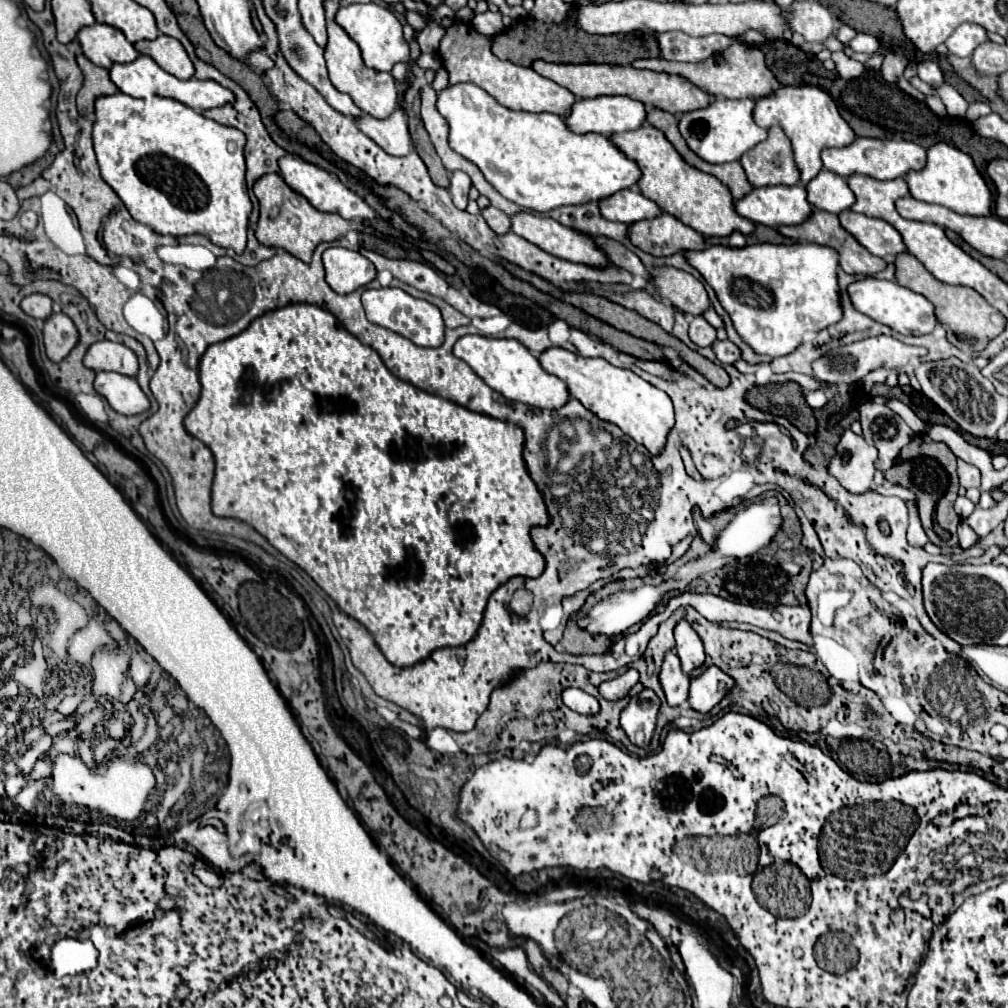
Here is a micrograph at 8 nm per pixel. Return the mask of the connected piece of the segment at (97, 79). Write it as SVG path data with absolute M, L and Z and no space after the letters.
M78 53L76 61L84 73L84 85L76 97L76 103L78 103L80 115L90 117L94 113L94 101L102 95L114 95L118 91L118 87L110 81L108 69L94 65L82 53Z

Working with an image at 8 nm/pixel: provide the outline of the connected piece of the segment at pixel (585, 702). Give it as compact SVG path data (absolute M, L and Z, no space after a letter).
M564 689L562 691L562 701L564 701L566 707L570 707L572 711L582 713L582 715L594 715L600 709L598 701L582 689Z

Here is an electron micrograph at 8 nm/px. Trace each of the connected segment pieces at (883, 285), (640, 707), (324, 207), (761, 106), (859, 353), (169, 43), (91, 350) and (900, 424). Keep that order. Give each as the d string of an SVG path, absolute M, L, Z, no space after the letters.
M866 277L862 281L856 281L848 287L848 295L852 297L854 307L872 317L878 323L888 325L890 329L902 333L902 335L926 335L930 331L934 331L938 319L934 313L934 305L920 293L914 293L894 281L882 281L882 279L874 279L874 277Z
M644 689L630 699L630 703L620 713L620 727L628 739L638 747L648 747L658 715L660 699L652 689Z
M282 157L280 159L280 175L284 177L284 181L298 191L300 195L304 195L318 211L328 211L328 213L338 213L344 219L374 219L378 217L378 213L354 191L350 191L340 179L332 177L328 171L298 159L298 157Z
M780 87L780 93L774 93L772 97L764 97L764 101L756 101L756 123L764 129L778 125L786 133L786 137L792 143L792 153L796 167L800 171L802 185L808 185L820 171L822 171L822 159L820 153L828 147L848 147L856 133L854 129L842 119L838 113L836 103L832 97L818 89L818 87Z
M878 335L878 337L868 337L868 339L856 341L852 345L842 345L842 347L828 351L826 355L822 355L820 359L816 359L812 363L812 371L814 371L814 377L820 381L848 385L848 383L856 383L860 377L868 375L870 371L874 371L878 367L886 367L886 369L904 367L910 363L910 359L920 359L924 355L926 355L926 349L922 349L922 347L912 347L894 337Z
M160 35L154 41L138 41L134 47L138 53L152 57L164 71L172 73L178 79L190 79L196 71L186 49L174 37Z
M98 341L88 347L84 355L84 365L96 371L118 371L134 377L138 371L136 355L122 343Z
M876 401L860 405L860 425L864 439L880 451L876 459L878 471L888 471L896 463L900 449L914 437L914 431L898 413Z

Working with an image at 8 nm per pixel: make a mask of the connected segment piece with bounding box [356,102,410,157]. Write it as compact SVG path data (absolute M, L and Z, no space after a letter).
M405 102L399 104L398 109L386 119L376 119L364 113L362 117L356 119L356 125L386 153L392 153L398 157L410 153L410 133L408 133L408 121L406 121Z

